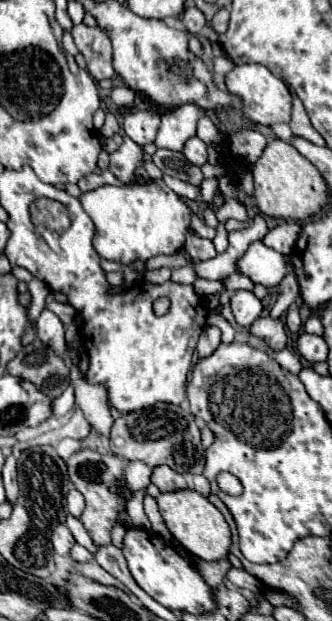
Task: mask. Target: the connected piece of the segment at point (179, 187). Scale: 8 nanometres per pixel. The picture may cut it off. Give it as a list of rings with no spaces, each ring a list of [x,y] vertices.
[[[164,176],[162,180],[164,180],[166,186],[172,188],[180,198],[192,198],[192,200],[194,200],[194,198],[198,196],[198,188],[192,186],[192,184],[184,184],[184,182],[180,182],[180,180],[172,178],[172,176]]]

